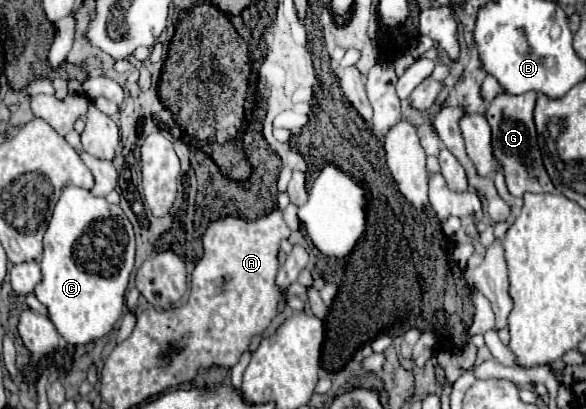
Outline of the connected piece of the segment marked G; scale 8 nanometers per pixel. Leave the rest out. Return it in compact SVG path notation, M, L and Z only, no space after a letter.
M500 93L494 101L490 101L486 109L486 119L492 127L492 155L496 159L496 165L502 167L506 187L514 197L522 197L524 193L556 191L544 169L542 153L538 149L538 137L532 117L534 103L536 103L536 93L524 93L520 97L508 97L508 93Z

